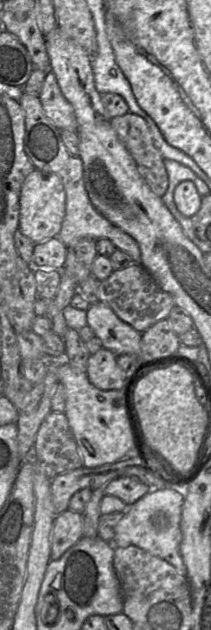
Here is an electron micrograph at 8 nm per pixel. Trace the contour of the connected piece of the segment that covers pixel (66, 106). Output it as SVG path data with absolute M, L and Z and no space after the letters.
M47 72L39 94L45 116L60 130L77 133L78 124L73 106L63 96L54 73Z

